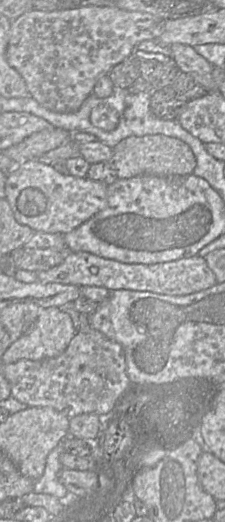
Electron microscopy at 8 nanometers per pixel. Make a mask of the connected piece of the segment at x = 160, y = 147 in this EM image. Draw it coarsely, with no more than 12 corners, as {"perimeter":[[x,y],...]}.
{"perimeter":[[130,136],[112,148],[118,179],[183,176],[196,158],[182,140]]}

